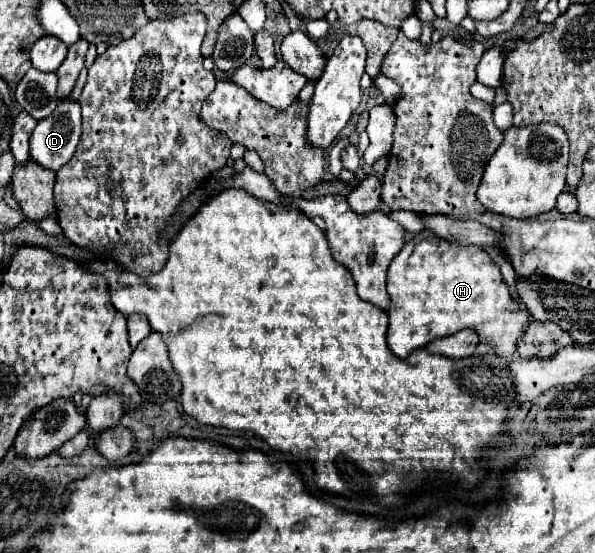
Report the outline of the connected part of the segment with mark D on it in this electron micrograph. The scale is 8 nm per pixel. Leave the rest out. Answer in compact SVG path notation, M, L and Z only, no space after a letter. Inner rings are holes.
M71 97L59 99L57 109L47 119L39 121L31 135L31 159L47 169L57 171L73 157L79 139L81 139L81 107Z

